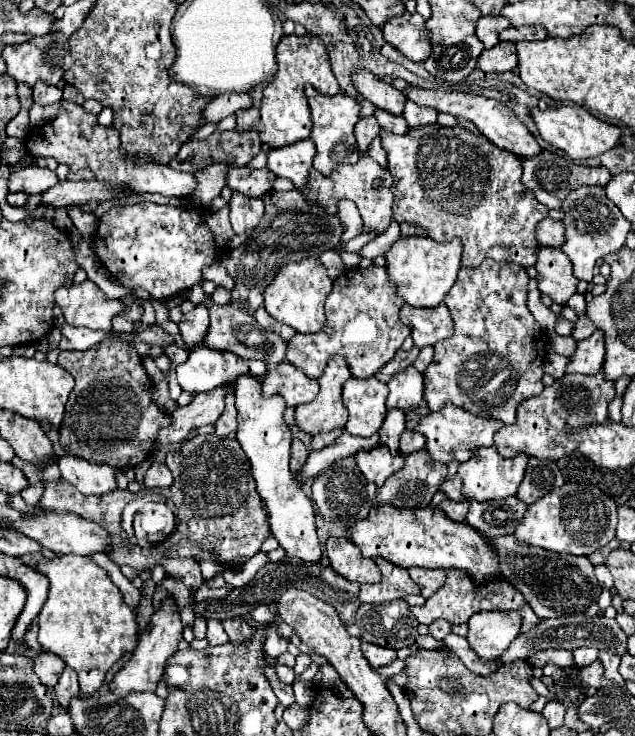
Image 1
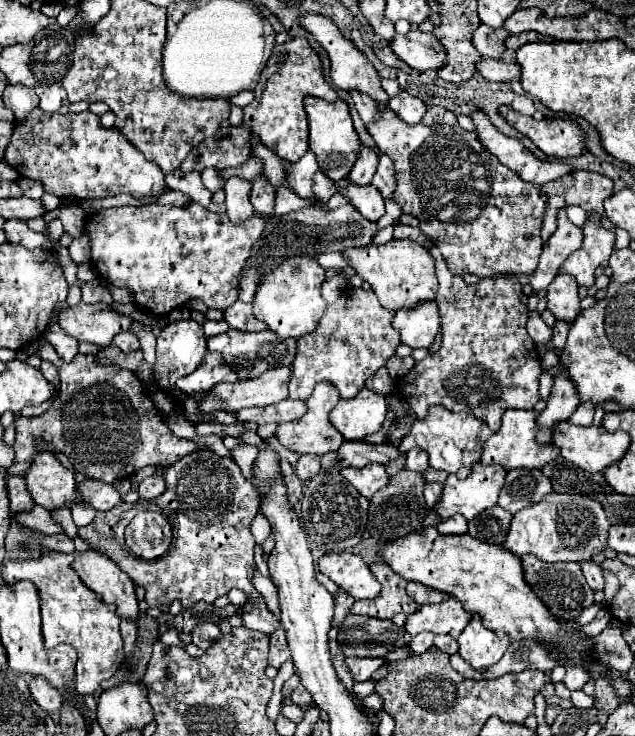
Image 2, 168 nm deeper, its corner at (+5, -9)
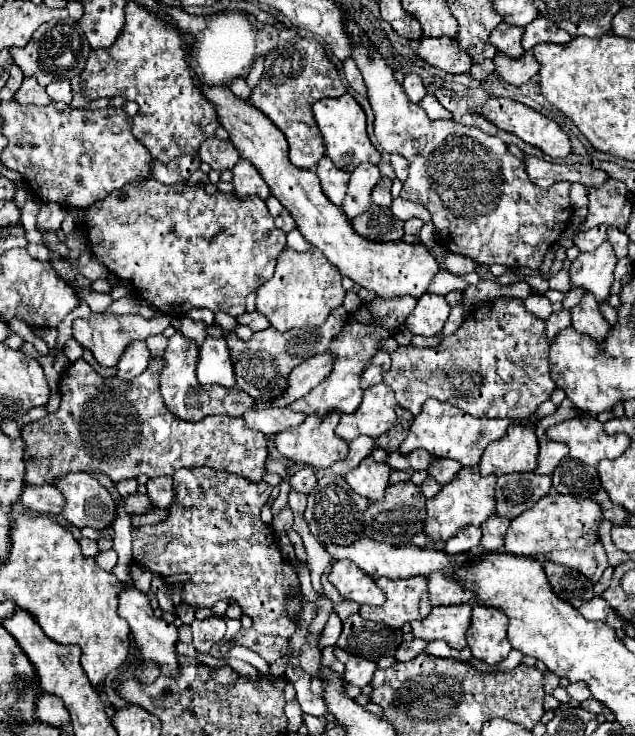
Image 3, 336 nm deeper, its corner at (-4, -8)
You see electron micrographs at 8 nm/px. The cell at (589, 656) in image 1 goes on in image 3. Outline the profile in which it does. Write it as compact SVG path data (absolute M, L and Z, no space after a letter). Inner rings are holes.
M570 683L570 685L566 687L566 693L568 693L574 701L578 701L578 703L590 699L590 691L586 689L584 683Z

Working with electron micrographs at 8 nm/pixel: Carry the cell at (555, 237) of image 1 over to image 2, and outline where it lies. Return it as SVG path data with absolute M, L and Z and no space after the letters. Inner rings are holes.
M565 208L558 212L559 226L557 230L551 234L551 238L545 242L543 246L543 254L539 260L537 270L529 276L531 286L541 292L549 286L549 282L553 282L555 274L559 272L559 266L563 264L565 258L569 258L575 250L581 248L583 242L583 232L579 226L575 226L565 212Z

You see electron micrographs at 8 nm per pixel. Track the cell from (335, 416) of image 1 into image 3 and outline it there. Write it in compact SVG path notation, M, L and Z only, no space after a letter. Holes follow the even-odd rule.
M330 413L326 419L320 419L318 415L310 415L310 417L306 417L306 421L302 425L278 433L274 437L274 445L280 451L280 455L284 455L286 459L290 459L298 465L312 467L314 471L328 469L334 461L340 461L348 455L348 443L338 439L336 433L334 433L334 429L338 425L338 419L340 419L338 413Z

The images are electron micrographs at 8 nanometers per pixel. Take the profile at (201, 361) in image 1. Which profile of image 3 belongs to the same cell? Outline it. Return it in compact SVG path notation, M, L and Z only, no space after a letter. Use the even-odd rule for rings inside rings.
M208 335L206 341L202 343L198 351L198 381L202 385L216 384L224 387L236 385L234 365L223 339L214 339Z

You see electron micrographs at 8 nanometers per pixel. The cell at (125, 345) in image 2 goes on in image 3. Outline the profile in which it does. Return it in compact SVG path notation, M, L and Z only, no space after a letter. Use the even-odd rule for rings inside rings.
M138 341L138 343L132 343L126 351L124 351L124 355L122 355L122 359L118 361L118 365L116 365L116 379L120 379L120 381L130 381L130 379L134 379L134 377L138 377L144 369L146 369L146 365L148 365L148 347L146 347L146 343L144 341Z

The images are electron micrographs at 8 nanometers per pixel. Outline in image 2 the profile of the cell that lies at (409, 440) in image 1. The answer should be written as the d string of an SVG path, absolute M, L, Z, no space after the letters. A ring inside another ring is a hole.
M413 448L407 452L407 462L405 462L407 470L415 470L415 472L425 472L429 468L427 456L425 452L421 452L421 448Z

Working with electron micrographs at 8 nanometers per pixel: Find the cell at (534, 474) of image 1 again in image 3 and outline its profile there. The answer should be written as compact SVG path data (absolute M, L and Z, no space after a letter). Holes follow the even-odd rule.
M512 473L496 479L496 511L498 517L514 519L528 511L538 499L550 493L552 479L534 473Z

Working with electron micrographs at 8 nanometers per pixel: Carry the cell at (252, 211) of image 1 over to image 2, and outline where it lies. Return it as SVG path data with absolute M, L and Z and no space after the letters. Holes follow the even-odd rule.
M233 176L225 184L225 206L227 206L227 216L233 220L233 224L243 224L249 216L255 214L255 208L249 202L249 190L251 184Z

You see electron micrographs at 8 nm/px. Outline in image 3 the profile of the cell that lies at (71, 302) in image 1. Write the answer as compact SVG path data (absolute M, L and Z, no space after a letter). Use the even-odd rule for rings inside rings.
M92 313L88 319L76 319L72 329L72 337L84 347L88 349L94 359L98 361L98 365L102 367L114 367L120 359L120 355L126 351L126 347L132 341L146 341L150 335L158 335L162 333L168 325L172 323L172 319L168 315L156 315L152 319L144 319L140 315L106 315L106 313Z

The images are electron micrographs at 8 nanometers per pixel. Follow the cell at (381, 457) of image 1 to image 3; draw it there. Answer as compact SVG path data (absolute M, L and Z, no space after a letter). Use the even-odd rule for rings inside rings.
M364 457L362 463L346 475L346 483L368 501L380 501L388 487L390 471L392 469L388 463L378 463L372 457Z

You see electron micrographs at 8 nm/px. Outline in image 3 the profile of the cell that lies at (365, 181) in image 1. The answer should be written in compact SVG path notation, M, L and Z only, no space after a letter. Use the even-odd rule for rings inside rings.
M382 177L376 187L372 189L372 201L380 207L390 207L392 203L392 197L390 197L390 187L392 187L392 181L388 177Z

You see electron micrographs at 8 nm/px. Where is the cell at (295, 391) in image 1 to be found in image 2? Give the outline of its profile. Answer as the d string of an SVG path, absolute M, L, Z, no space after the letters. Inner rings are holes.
M281 400L277 404L265 406L265 408L243 408L239 410L235 416L239 418L239 422L255 422L255 424L269 424L269 422L291 422L297 420L305 414L307 404L303 400Z

